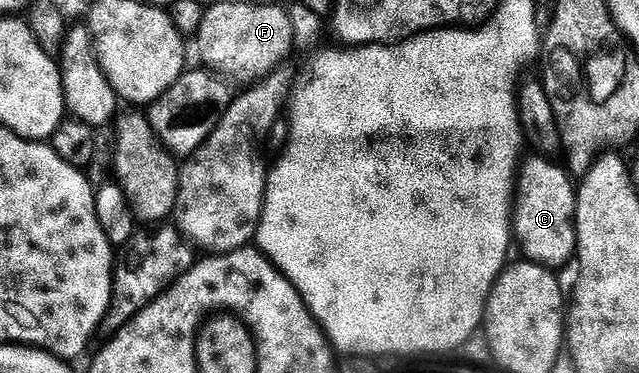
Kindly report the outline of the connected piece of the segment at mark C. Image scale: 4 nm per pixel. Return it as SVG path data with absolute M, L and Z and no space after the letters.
M549 157L530 158L521 163L516 179L516 197L512 207L512 234L522 245L527 259L537 262L540 266L559 268L566 261L575 257L578 249L578 227L574 224L574 214L578 211L578 195L571 175L561 165L549 162Z

